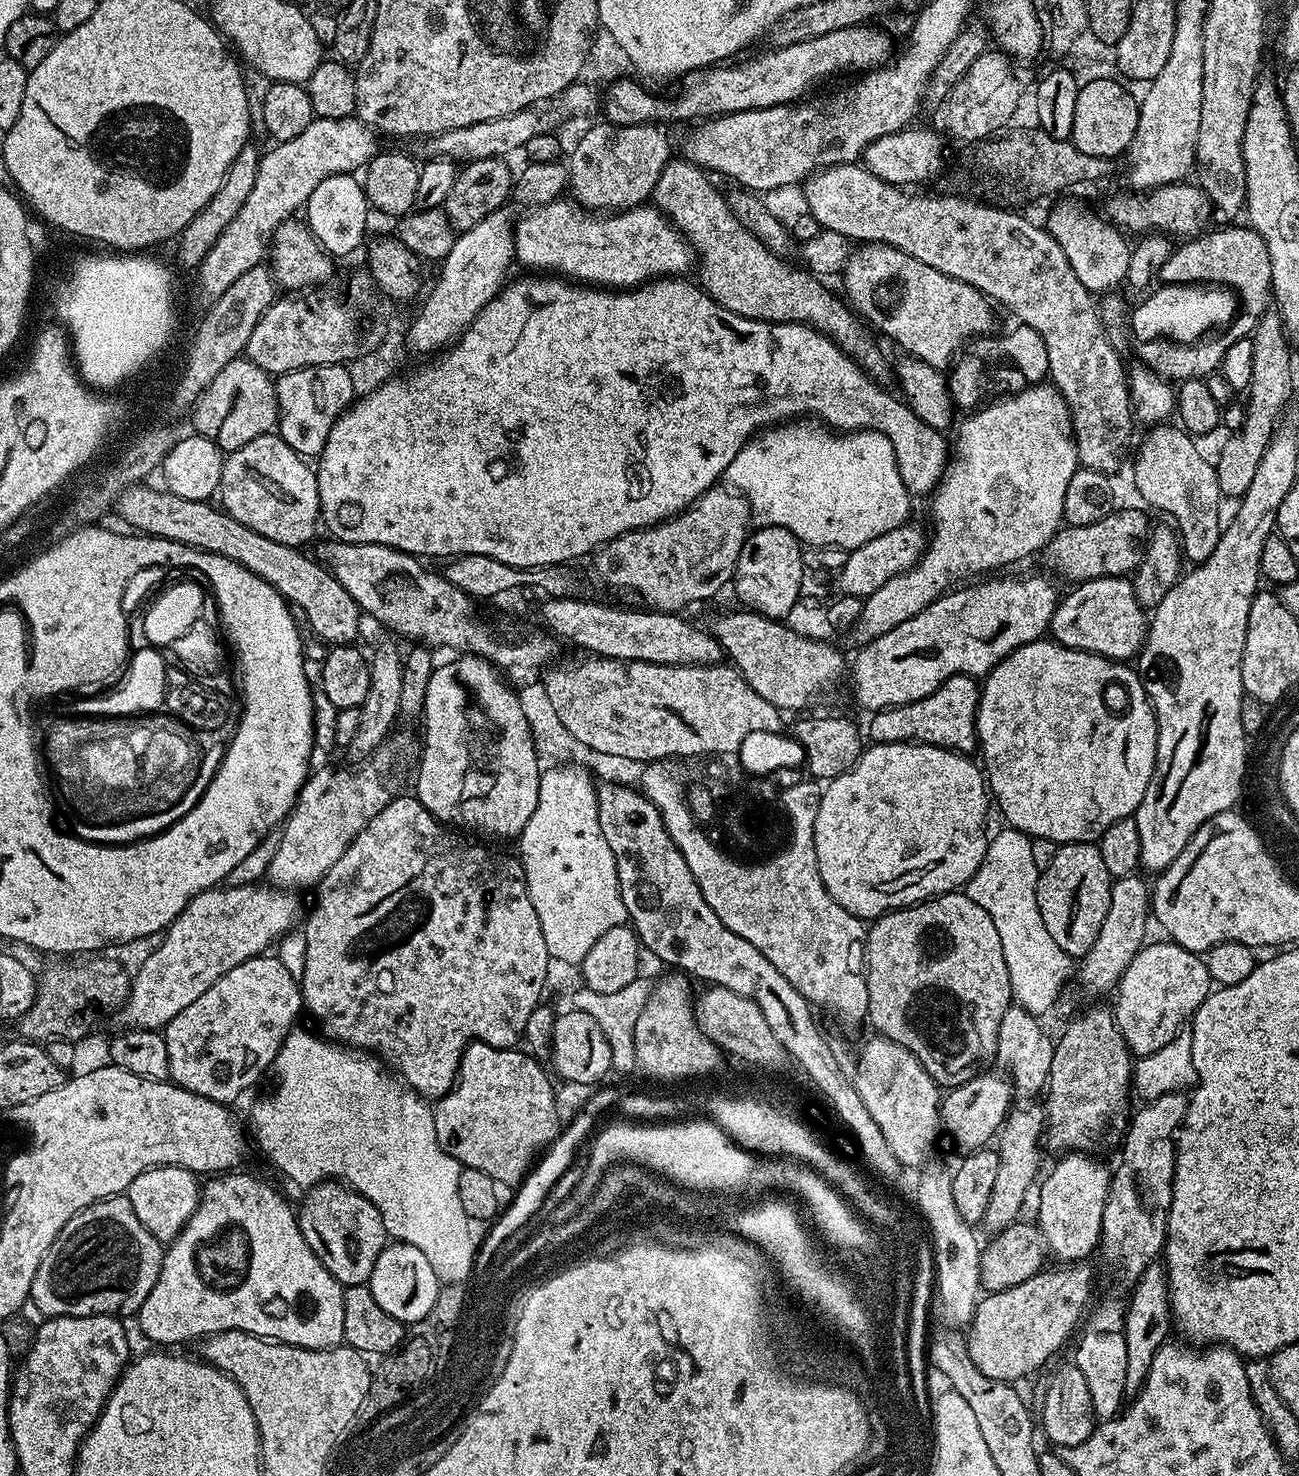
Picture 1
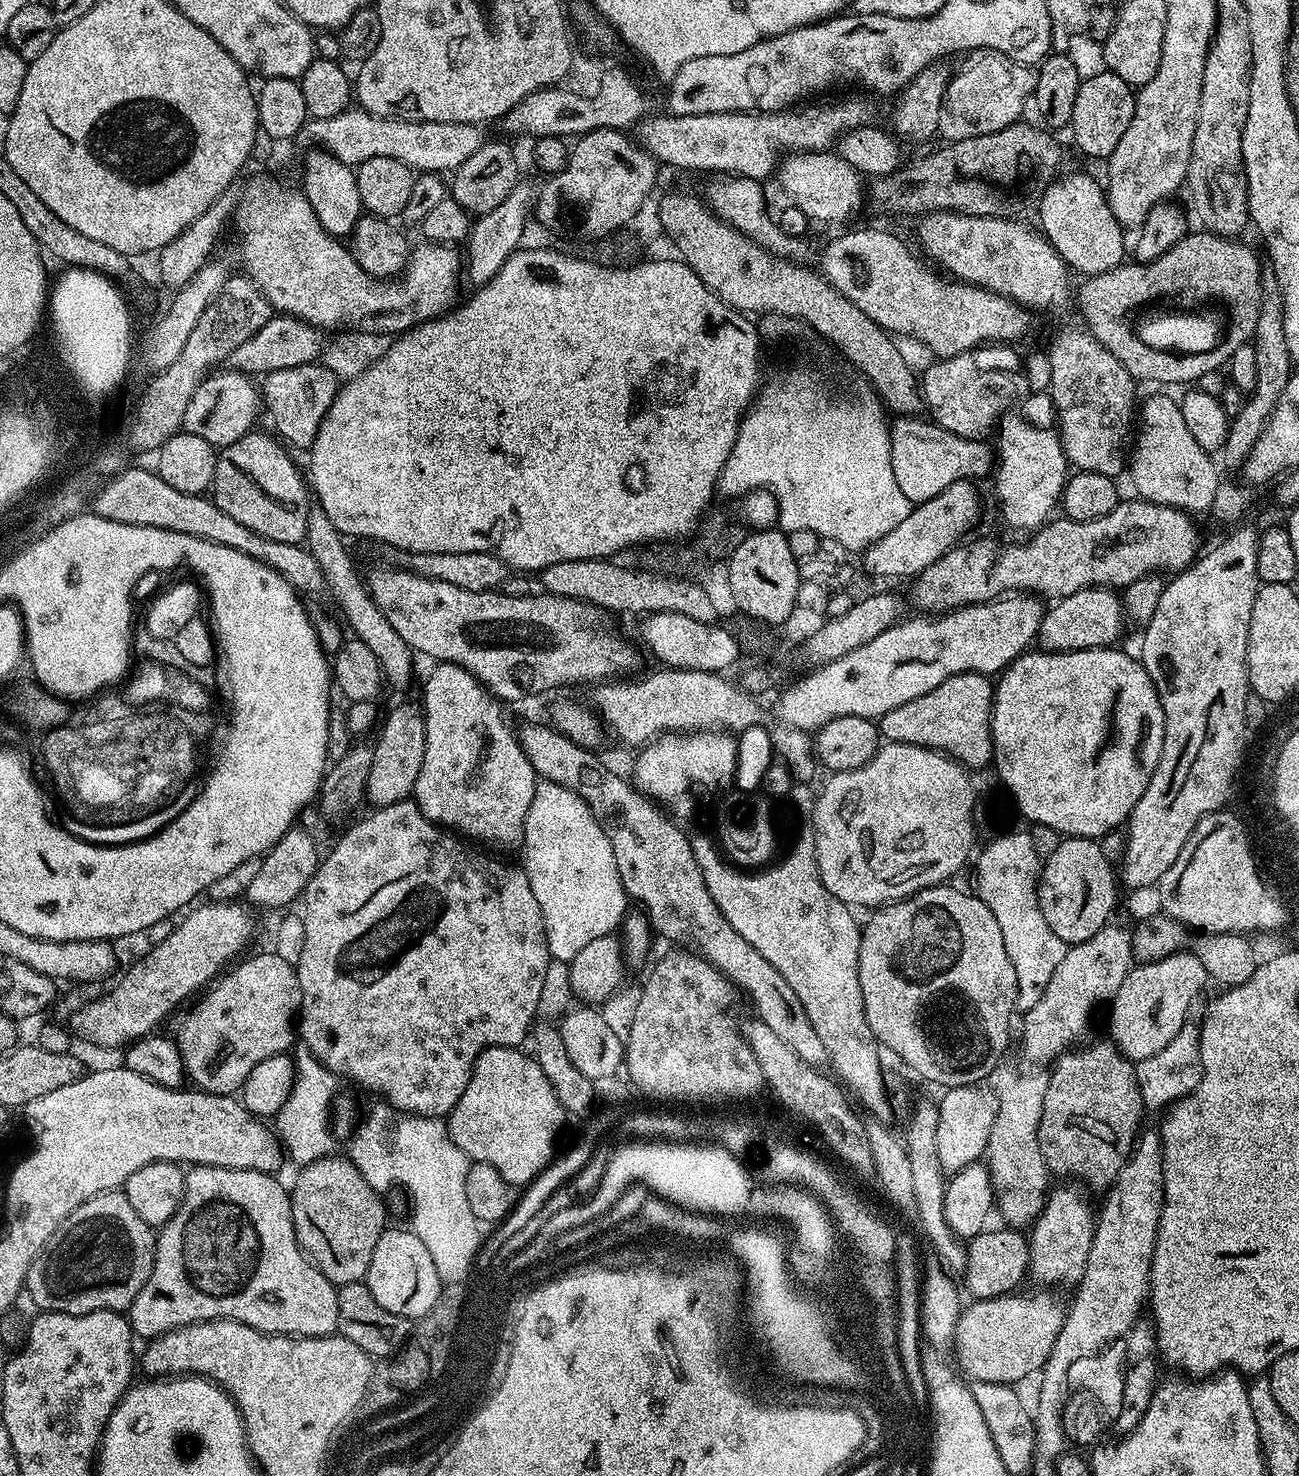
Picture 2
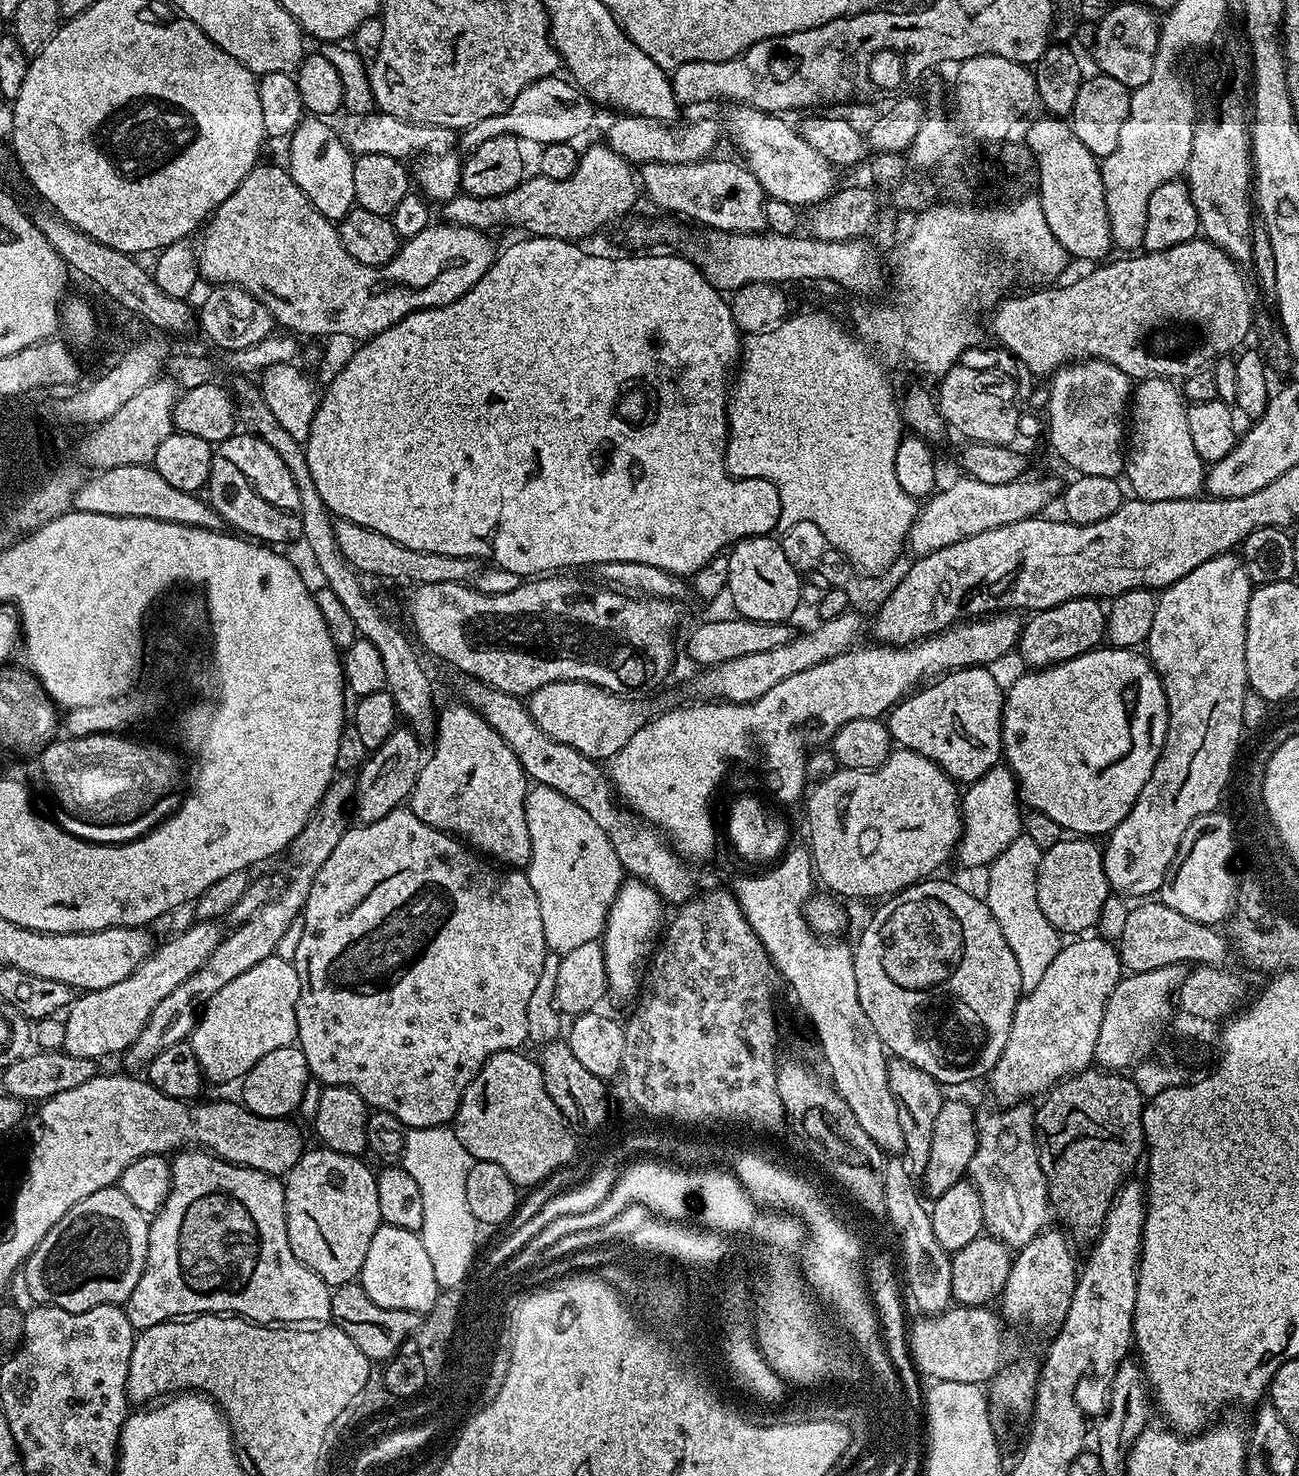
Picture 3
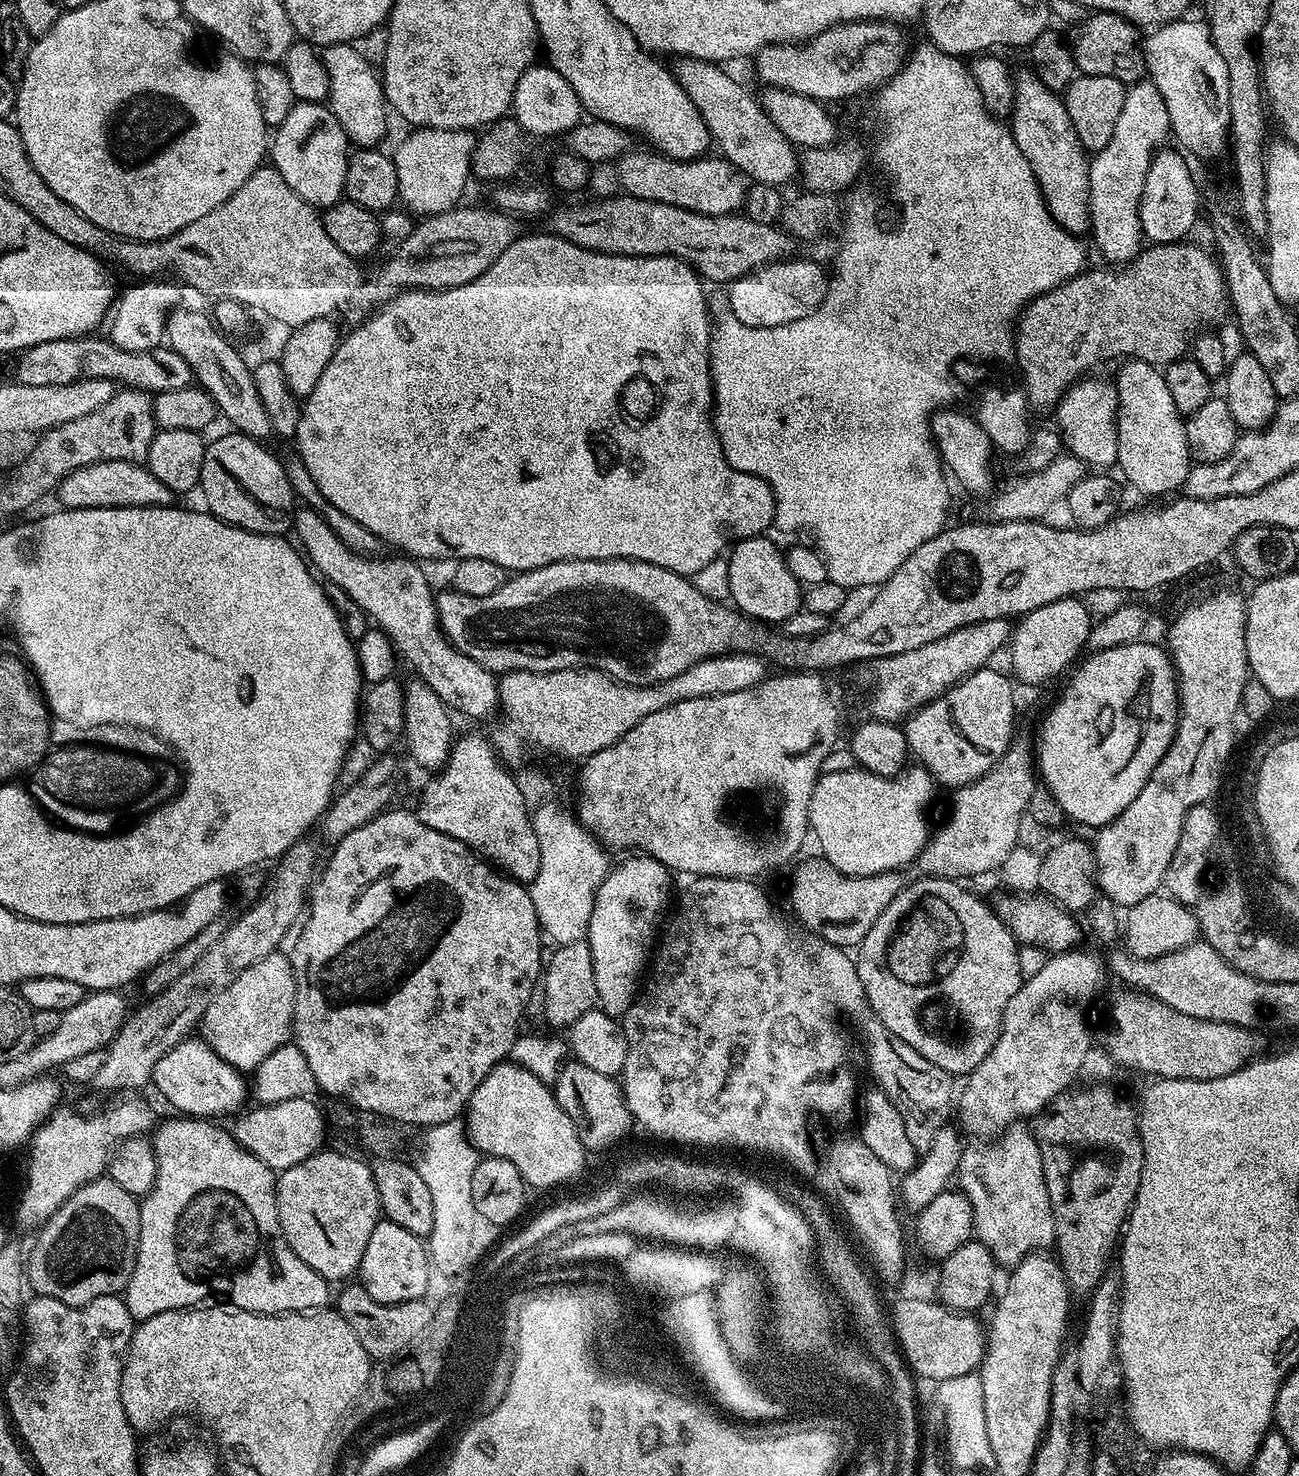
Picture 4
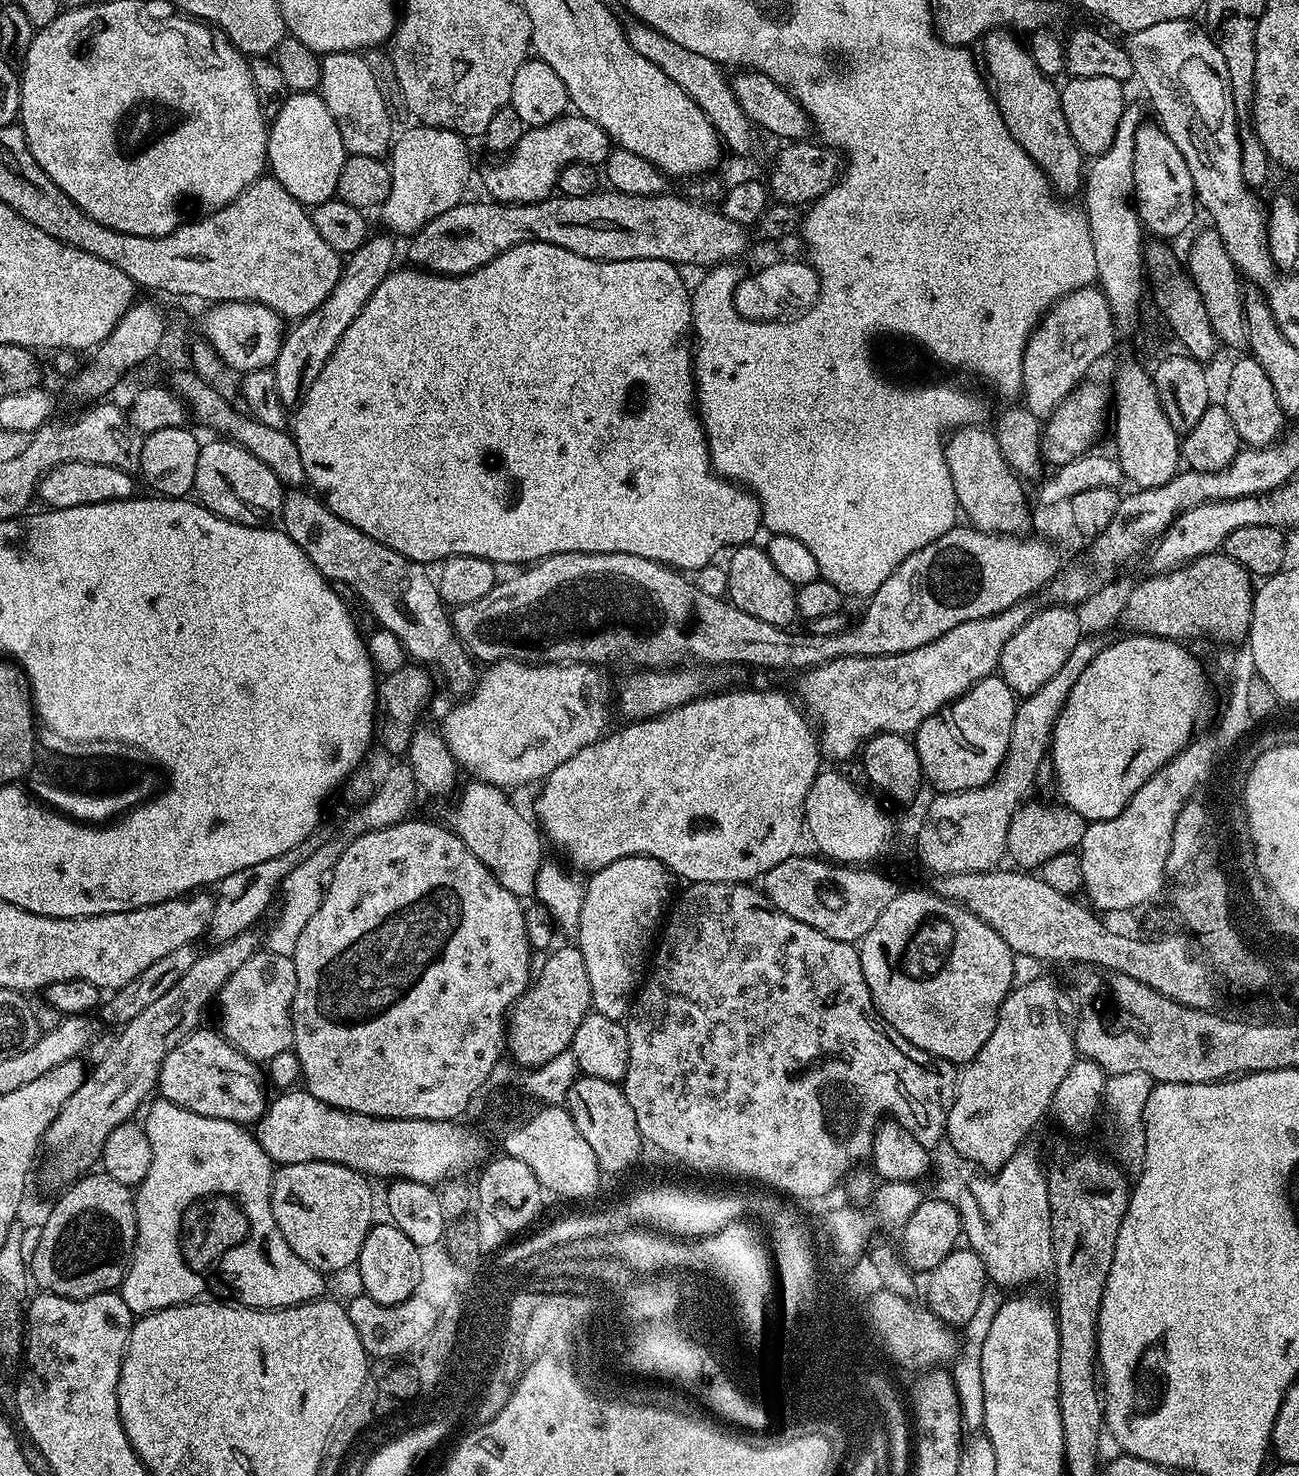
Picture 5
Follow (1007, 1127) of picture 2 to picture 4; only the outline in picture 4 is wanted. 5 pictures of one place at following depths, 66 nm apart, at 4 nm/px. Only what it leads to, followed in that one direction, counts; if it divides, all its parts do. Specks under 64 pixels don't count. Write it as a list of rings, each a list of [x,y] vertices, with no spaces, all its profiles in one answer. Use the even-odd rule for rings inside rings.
[[[1017,1122],[1005,1128],[999,1136],[987,1142],[976,1142],[973,1148],[965,1147],[960,1153],[960,1161],[956,1167],[955,1179],[959,1191],[970,1202],[972,1207],[972,1227],[975,1239],[990,1250],[997,1265],[1015,1266],[1034,1252],[1048,1250],[1053,1247],[1054,1218],[1050,1210],[1050,1194],[1046,1194],[1046,1174],[1042,1174],[1042,1154],[1038,1150],[1038,1142],[1031,1127],[1027,1123]]]

